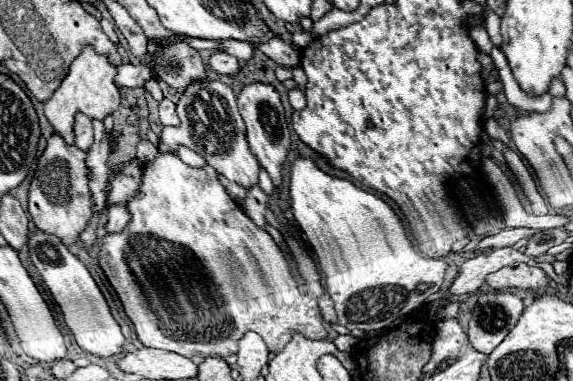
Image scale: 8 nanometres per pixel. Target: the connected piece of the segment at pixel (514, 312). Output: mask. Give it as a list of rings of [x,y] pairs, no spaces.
[[[494,290],[480,294],[478,308],[480,310],[472,310],[468,338],[478,352],[490,354],[516,326],[522,316],[524,302],[510,290]]]

